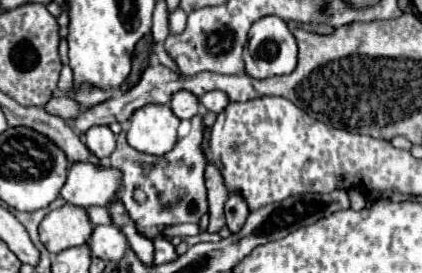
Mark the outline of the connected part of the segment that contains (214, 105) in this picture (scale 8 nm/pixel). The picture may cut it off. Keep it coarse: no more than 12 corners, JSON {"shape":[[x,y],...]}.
{"shape":[[222,91],[200,97],[208,111],[220,113],[230,101]]}

